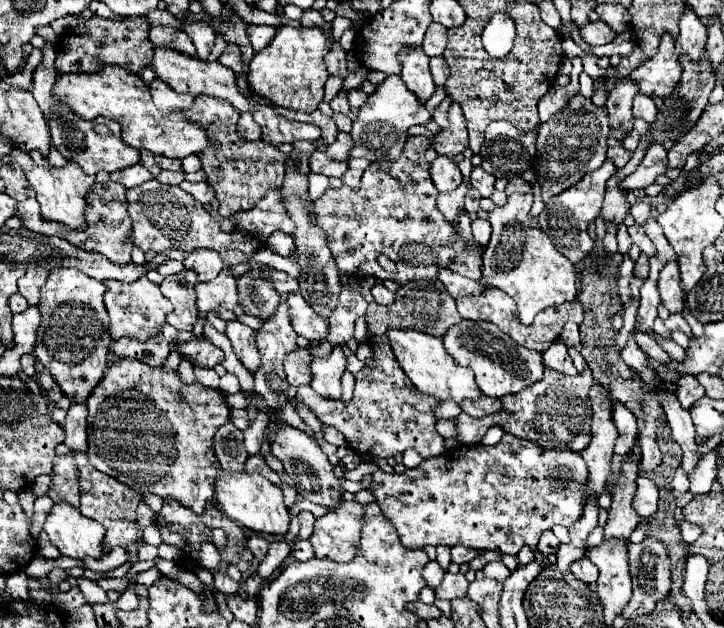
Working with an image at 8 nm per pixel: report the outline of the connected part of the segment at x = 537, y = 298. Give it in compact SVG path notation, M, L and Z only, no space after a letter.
M511 194L507 204L489 212L493 234L483 254L483 284L495 286L507 292L519 308L519 320L531 324L535 314L547 306L575 300L577 274L567 256L559 254L549 236L541 230L537 218L531 218L531 200L519 194Z

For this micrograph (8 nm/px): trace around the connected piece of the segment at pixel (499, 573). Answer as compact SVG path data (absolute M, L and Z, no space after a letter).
M489 562L485 566L485 576L493 578L497 582L505 582L505 578L511 574L511 570L503 562Z

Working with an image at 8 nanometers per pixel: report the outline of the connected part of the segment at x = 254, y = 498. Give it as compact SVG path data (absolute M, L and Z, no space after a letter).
M221 470L221 476L215 480L215 502L217 502L217 508L221 508L231 520L251 530L269 532L269 534L285 534L289 528L289 512L283 504L281 488L271 484L263 476L255 476L255 472L243 470L231 476L231 472Z

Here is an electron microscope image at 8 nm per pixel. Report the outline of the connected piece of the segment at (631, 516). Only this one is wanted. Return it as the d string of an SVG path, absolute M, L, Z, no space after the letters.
M633 464L623 466L623 476L617 478L617 486L613 490L613 504L609 510L609 520L605 524L605 538L629 538L633 528L641 522L637 512L631 506L635 494L635 480L639 468Z

